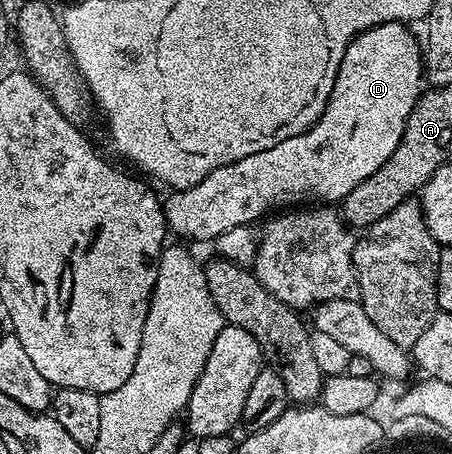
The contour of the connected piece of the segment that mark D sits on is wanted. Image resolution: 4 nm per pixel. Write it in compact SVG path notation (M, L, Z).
M385 22L356 35L339 64L333 94L317 123L307 132L291 136L291 140L283 140L283 144L275 144L275 148L267 148L263 152L243 156L243 160L235 160L223 168L215 168L215 172L199 180L197 186L170 193L170 198L166 197L163 202L166 227L181 238L212 243L223 236L223 232L256 223L256 218L264 219L278 208L317 204L322 200L329 204L340 203L351 192L351 188L375 176L375 172L379 172L379 168L391 160L391 152L399 148L407 116L411 116L423 93L423 46L420 41L417 43L413 39L409 30L412 29L406 23Z

